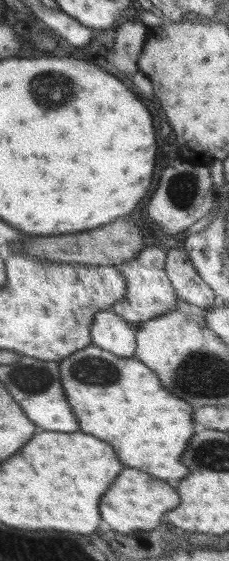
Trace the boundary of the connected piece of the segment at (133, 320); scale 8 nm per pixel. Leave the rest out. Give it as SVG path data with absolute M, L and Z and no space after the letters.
M161 246L146 247L137 254L137 258L117 265L117 269L125 275L127 294L123 300L111 306L110 309L115 314L123 317L131 324L137 325L140 322L153 320L158 315L167 314L177 306L177 300L180 298L175 293L175 287L173 287L167 271L165 271L166 253L167 251Z

